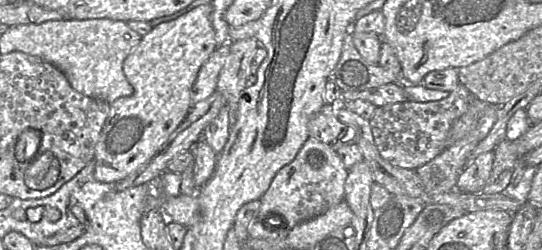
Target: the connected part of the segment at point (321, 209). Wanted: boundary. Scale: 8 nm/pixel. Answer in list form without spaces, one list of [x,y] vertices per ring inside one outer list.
[[[308,139],[292,162],[282,167],[260,199],[257,218],[265,221],[268,216],[278,219],[278,229],[284,220],[291,220],[290,229],[297,224],[324,214],[345,200],[345,181],[349,170],[336,150],[328,144]]]

